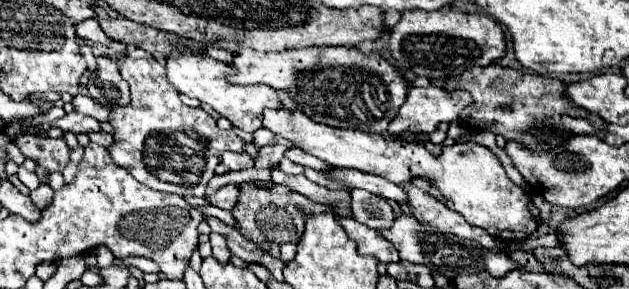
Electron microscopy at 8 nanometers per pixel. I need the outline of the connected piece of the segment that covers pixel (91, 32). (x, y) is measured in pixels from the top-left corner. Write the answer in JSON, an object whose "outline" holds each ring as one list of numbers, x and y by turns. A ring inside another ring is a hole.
{"outline":[[86,20,86,22,78,24,78,26,76,26,76,34,78,34,80,38,84,38,84,40,92,40,92,42,98,42,98,44,104,44,104,46,114,46,114,50,118,50,120,54,126,52,126,46,124,46,124,44,118,44,118,42,114,42,114,40,110,40,110,38,102,32,102,28,98,26,96,20]]}

